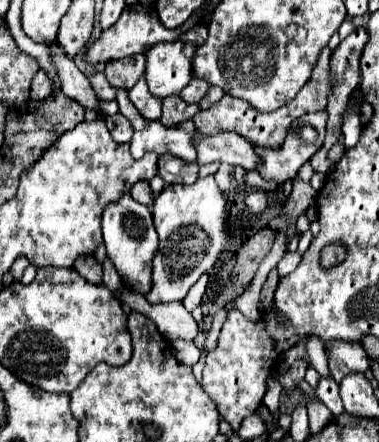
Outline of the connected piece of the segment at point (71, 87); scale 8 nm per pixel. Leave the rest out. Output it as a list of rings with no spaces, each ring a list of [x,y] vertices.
[[[50,43],[46,45],[52,53],[52,61],[58,69],[58,75],[62,79],[62,93],[68,95],[70,99],[82,103],[82,107],[86,109],[94,109],[98,115],[102,115],[102,109],[100,109],[100,99],[96,97],[88,77],[74,65],[72,59],[68,59],[64,53],[62,53],[62,47],[58,43]]]

